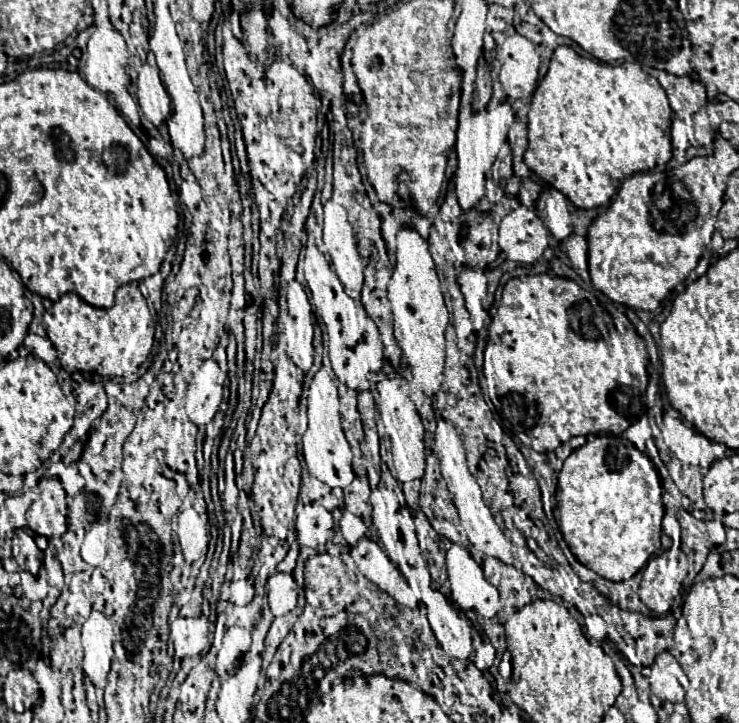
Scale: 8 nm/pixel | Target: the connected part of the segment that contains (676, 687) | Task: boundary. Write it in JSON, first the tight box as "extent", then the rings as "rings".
{"extent":[648,652,686,702],"rings":[[[668,652],[656,656],[654,664],[650,666],[648,682],[656,698],[666,702],[684,702],[686,674],[682,666]]]}

